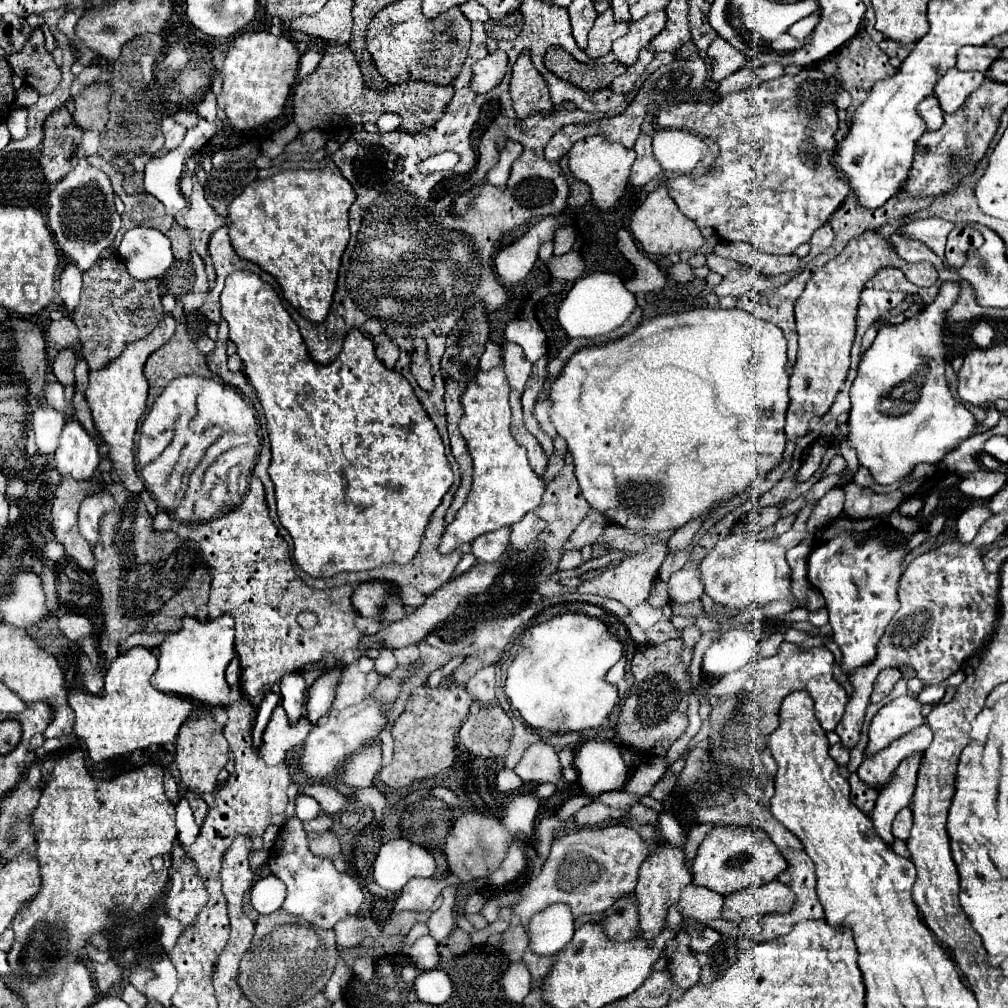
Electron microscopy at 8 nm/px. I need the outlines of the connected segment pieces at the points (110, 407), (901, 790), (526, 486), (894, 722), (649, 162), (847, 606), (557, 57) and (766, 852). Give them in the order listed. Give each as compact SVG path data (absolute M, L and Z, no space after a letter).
M166 314L164 322L144 340L136 340L124 348L124 352L102 370L90 372L90 384L86 388L86 400L92 410L92 418L96 430L102 434L104 442L110 446L110 460L114 464L116 474L120 476L122 484L130 492L142 492L144 484L136 474L134 466L134 434L138 428L138 420L146 410L146 396L148 396L148 382L144 378L144 364L148 356L164 346L176 330L176 322L170 314Z
M912 756L898 766L896 776L890 780L886 790L880 792L876 808L870 814L872 824L876 828L876 834L886 844L892 844L892 840L894 840L890 828L892 828L892 820L894 820L896 812L900 808L906 808L912 800L912 794L916 790L916 774L920 768L918 764L920 764L920 760L916 756Z
M498 366L488 372L478 372L476 382L468 384L462 394L462 418L458 428L472 452L474 482L464 506L456 512L454 522L444 530L440 552L448 554L466 542L474 542L478 536L494 532L504 526L512 526L526 512L534 510L544 494L544 482L532 470L526 450L516 444L510 434L510 406L508 406L510 384L504 368Z
M900 696L888 702L884 708L878 710L878 714L870 724L868 732L870 740L864 750L864 756L872 756L888 748L890 742L898 740L900 736L912 732L922 724L924 724L922 706L916 702L914 696Z
M640 134L636 140L636 146L634 146L634 152L636 152L636 160L632 164L628 182L632 186L644 186L646 182L650 182L654 176L658 176L662 172L660 162L652 154L652 136Z
M840 534L808 556L808 580L826 600L832 638L842 652L846 674L872 664L876 658L876 644L898 610L898 582L906 554L904 546L888 548L878 538L854 546L850 534Z
M554 46L554 48L546 50L544 64L558 78L562 78L566 82L572 82L574 86L578 86L582 90L588 90L588 92L594 92L594 90L610 86L610 82L626 70L626 66L620 64L620 62L612 62L612 64L582 64L582 62L574 60L560 46Z
M716 826L706 834L702 844L698 846L692 864L692 882L696 886L704 886L722 896L728 896L744 888L760 888L776 880L778 874L786 870L786 866L786 860L764 832L742 826Z

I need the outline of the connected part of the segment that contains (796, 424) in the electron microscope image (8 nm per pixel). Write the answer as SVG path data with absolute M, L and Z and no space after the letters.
M864 232L858 238L854 238L844 252L824 264L822 268L816 268L806 282L804 292L796 300L796 328L798 328L798 360L794 364L792 376L790 376L790 408L786 416L786 436L788 438L798 438L806 436L810 432L808 424L812 418L822 418L830 406L834 404L836 394L842 390L848 368L850 368L850 348L854 342L856 334L856 308L858 308L858 298L860 292L864 290L864 284L882 268L888 266L904 266L904 262L896 256L894 248L886 244L878 232Z

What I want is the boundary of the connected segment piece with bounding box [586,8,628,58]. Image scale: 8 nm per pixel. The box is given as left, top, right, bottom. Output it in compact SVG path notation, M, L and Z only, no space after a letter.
M608 8L604 14L600 14L590 30L590 42L586 48L586 54L590 58L600 58L610 52L610 46L616 38L624 36L628 32L628 22L616 22L612 16L612 10Z

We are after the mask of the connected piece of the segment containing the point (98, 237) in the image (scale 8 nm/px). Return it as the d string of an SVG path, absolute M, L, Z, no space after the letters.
M80 158L76 168L52 188L48 200L48 226L56 242L82 272L88 270L100 254L112 246L116 232L120 230L120 214L114 208L114 190L108 176L102 170L92 168L86 158Z

